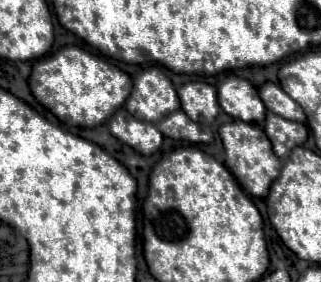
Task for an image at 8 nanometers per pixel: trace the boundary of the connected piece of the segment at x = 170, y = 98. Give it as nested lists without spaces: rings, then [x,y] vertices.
[[[149,68],[135,78],[125,108],[137,120],[159,122],[163,116],[179,110],[181,106],[171,80],[159,68]]]

